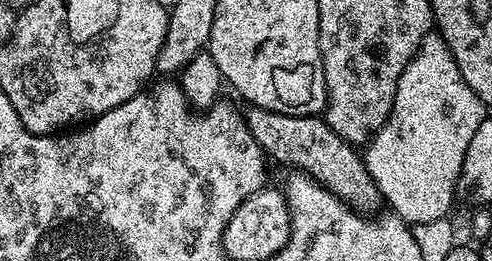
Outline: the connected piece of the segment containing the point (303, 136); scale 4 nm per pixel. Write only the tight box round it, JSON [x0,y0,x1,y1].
[244,107,382,215]

